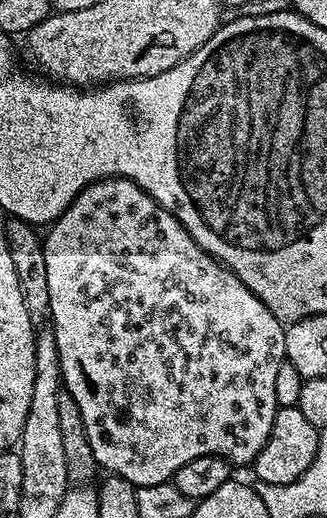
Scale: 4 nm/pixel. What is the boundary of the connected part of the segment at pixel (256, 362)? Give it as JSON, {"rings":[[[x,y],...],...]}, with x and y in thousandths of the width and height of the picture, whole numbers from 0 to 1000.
{"rings":[[[306,346],[239,373],[239,380],[144,440],[147,456],[128,461],[141,500],[144,556],[150,560],[153,629],[177,658],[177,689],[190,747],[239,782],[254,819],[275,851],[287,886],[321,911],[398,929],[419,944],[477,942],[511,934],[569,890],[593,882],[673,878],[713,898],[780,896],[801,859],[826,844],[826,828],[844,803],[838,728],[856,703],[875,693],[875,639],[856,622],[813,597],[813,589],[703,521],[630,488],[569,450],[554,431],[471,380],[446,375],[407,346]]]}

